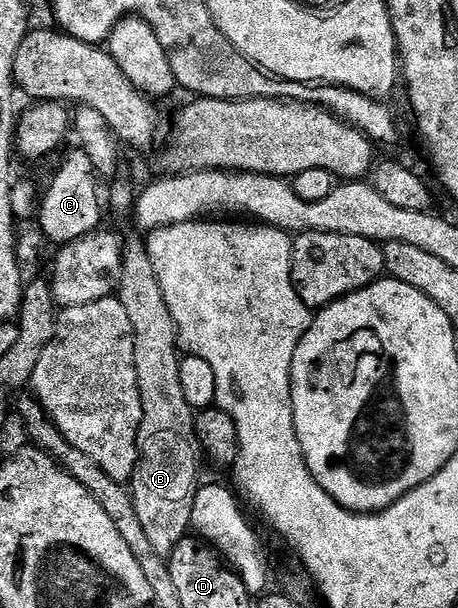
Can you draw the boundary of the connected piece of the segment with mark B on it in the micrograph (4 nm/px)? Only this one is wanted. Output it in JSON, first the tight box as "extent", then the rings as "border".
{"extent":[115,237,203,559],"border":[[[137,237],[131,238],[130,241],[128,238],[121,246],[121,274],[117,276],[115,295],[123,303],[127,319],[131,323],[135,347],[135,375],[139,379],[139,399],[143,407],[143,417],[137,436],[137,465],[133,471],[131,496],[135,515],[139,515],[139,524],[143,526],[148,542],[157,554],[167,559],[173,554],[175,546],[190,532],[193,524],[191,511],[199,488],[197,460],[200,462],[203,454],[193,426],[195,411],[187,403],[187,395],[183,395],[183,383],[179,383],[181,357],[177,343],[177,328],[171,319],[167,299],[163,299],[163,287],[159,287],[155,267],[151,267],[149,246],[142,238],[141,241]]]}

